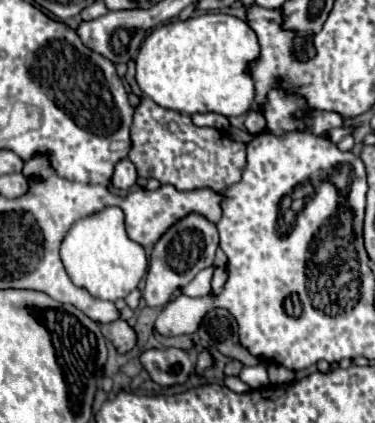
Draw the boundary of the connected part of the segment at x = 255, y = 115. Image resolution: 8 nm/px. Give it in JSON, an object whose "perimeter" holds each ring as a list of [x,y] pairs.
{"perimeter":[[[251,110],[247,112],[247,118],[245,118],[245,128],[251,132],[251,134],[261,134],[265,130],[265,120],[263,120],[263,114],[259,110]]]}

